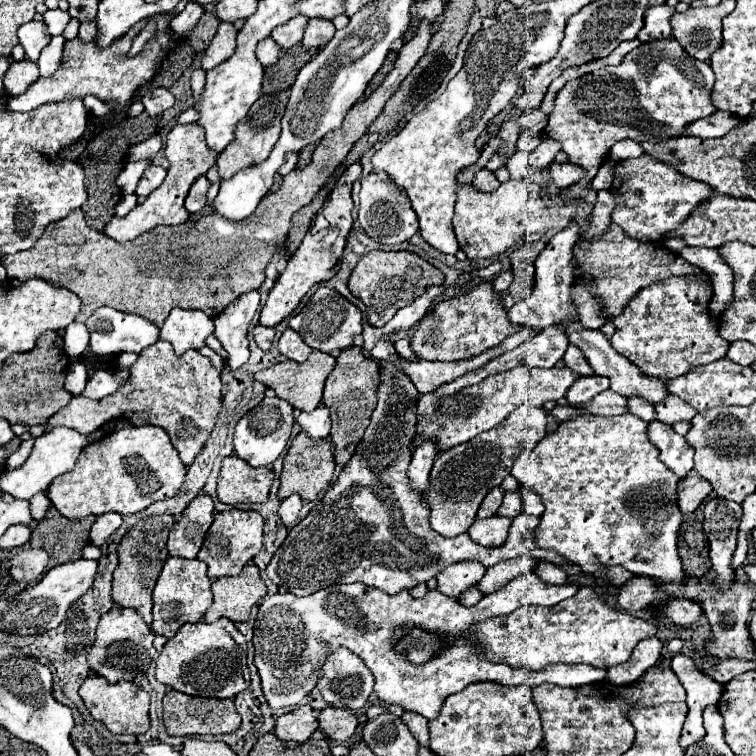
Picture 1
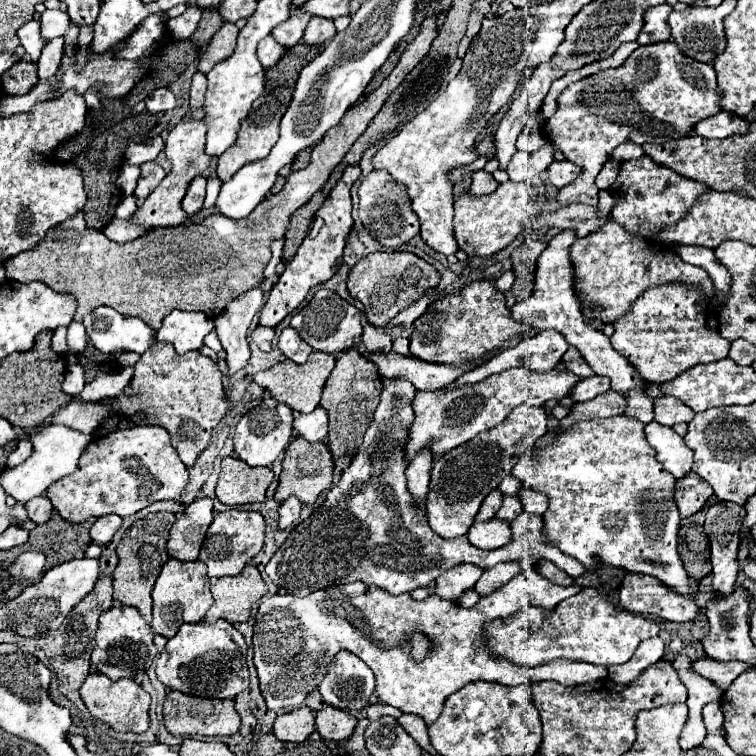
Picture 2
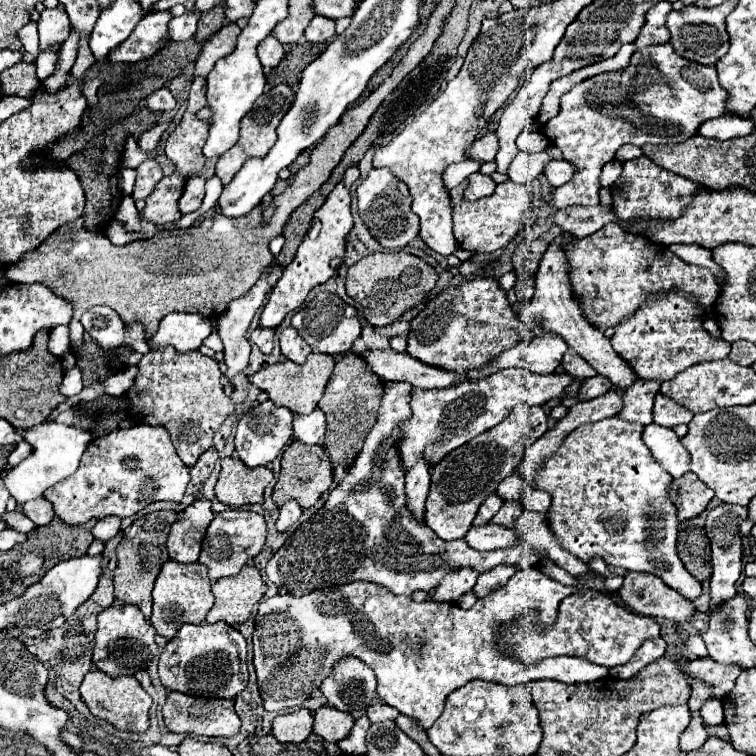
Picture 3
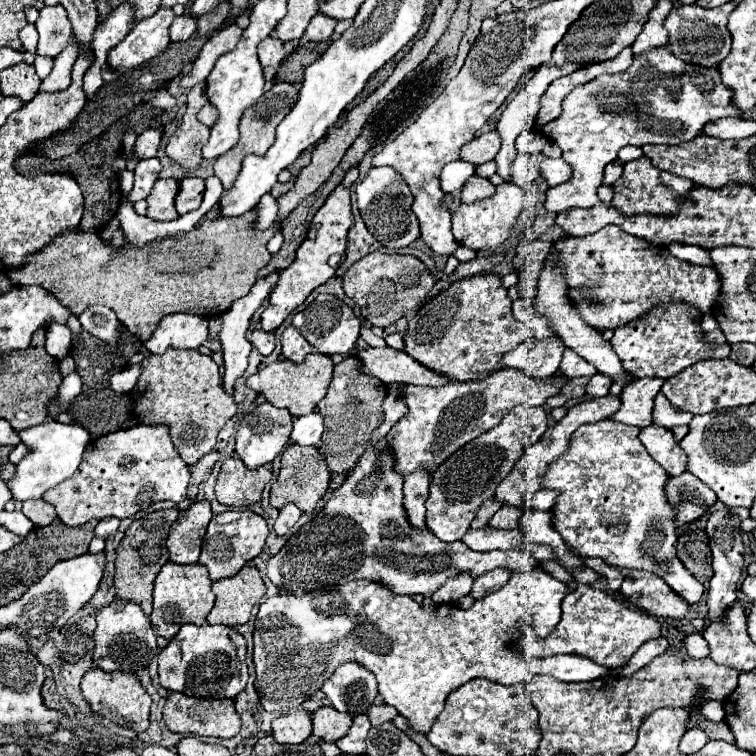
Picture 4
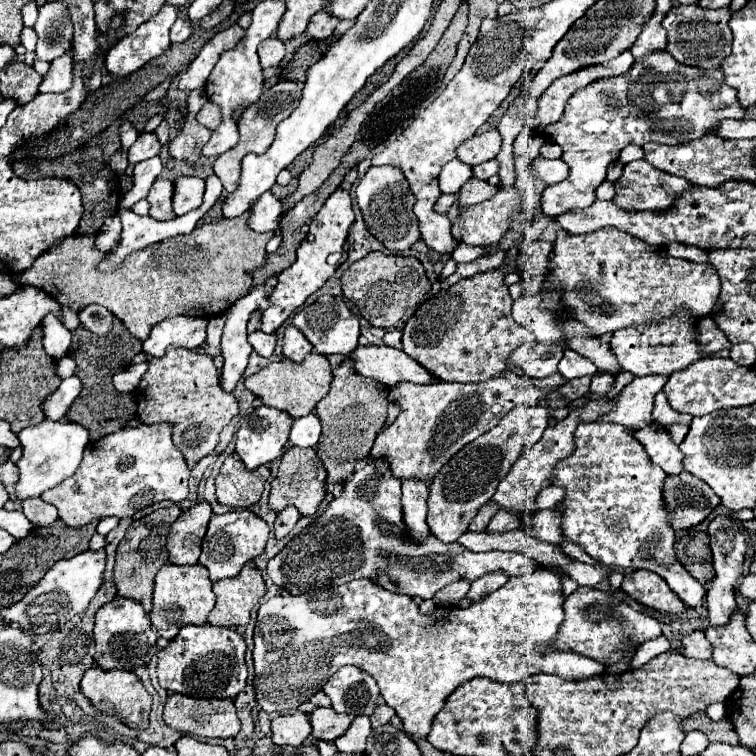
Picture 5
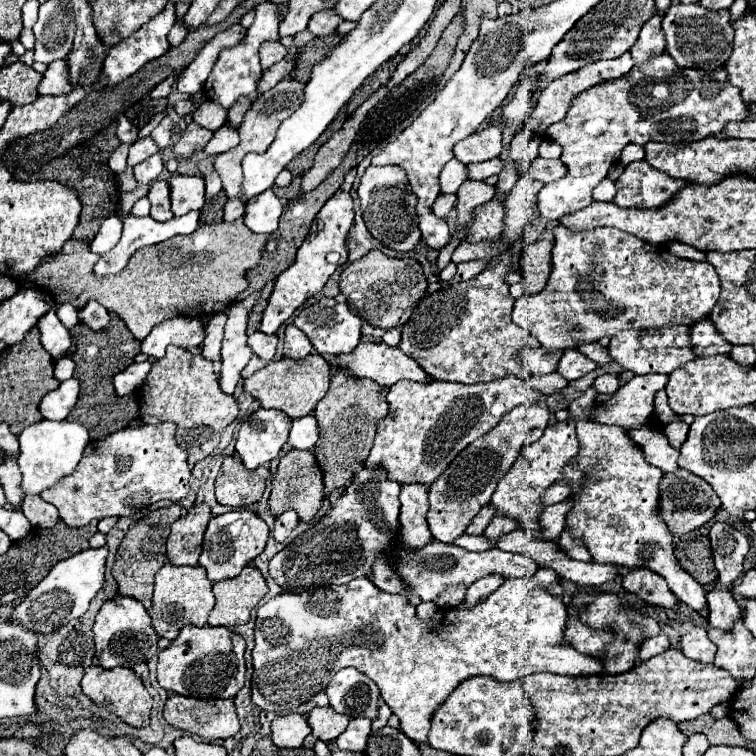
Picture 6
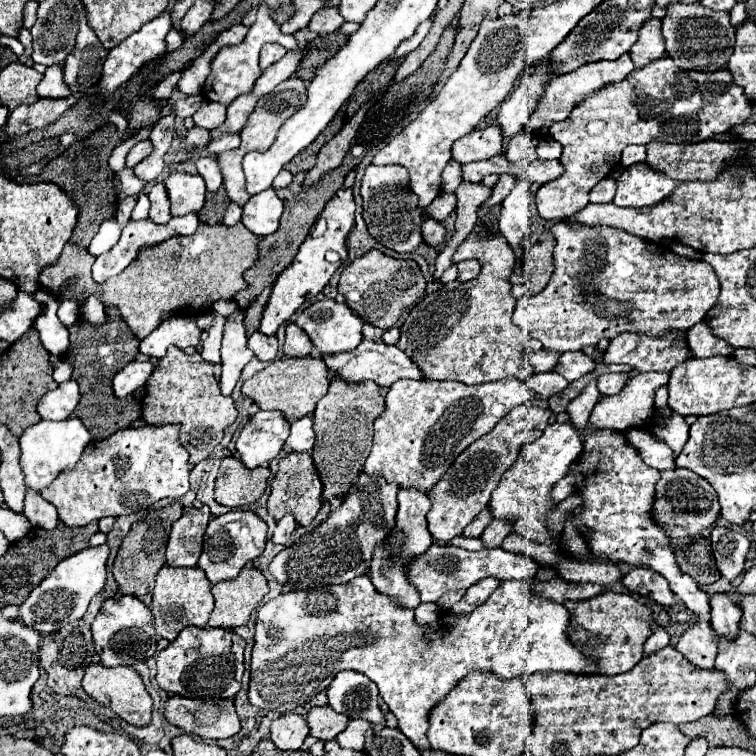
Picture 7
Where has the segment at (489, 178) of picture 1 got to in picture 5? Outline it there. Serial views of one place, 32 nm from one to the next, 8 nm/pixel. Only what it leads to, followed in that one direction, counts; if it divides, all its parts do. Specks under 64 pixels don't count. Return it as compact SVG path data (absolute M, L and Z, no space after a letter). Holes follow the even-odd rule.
M470 178L458 192L458 206L460 208L470 208L478 202L484 202L488 198L492 198L498 192L496 186L490 186L486 180L478 180L478 178Z

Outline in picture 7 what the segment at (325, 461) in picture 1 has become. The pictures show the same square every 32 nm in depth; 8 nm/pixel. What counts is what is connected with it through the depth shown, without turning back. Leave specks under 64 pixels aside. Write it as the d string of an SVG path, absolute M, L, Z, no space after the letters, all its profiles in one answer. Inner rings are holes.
M292 452L288 456L284 456L280 460L280 470L274 476L272 484L270 484L272 492L268 498L268 514L274 520L280 520L284 514L292 514L296 518L296 522L300 526L310 526L314 516L318 514L320 506L322 506L322 482L318 478L318 472L312 464L312 456L310 454L298 454Z

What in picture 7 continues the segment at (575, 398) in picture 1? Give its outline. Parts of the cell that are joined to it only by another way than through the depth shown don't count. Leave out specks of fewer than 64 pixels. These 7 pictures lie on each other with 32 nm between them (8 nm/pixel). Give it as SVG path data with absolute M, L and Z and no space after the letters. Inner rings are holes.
M602 374L600 378L598 378L598 390L600 390L600 394L604 394L604 396L614 396L614 394L618 394L628 382L630 382L630 374Z

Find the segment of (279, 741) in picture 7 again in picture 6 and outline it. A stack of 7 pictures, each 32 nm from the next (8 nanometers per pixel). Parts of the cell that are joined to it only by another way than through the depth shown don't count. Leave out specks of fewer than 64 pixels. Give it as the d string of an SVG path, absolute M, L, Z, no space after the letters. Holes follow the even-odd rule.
M292 712L274 718L270 738L278 748L300 748L308 734L310 734L310 726L306 722L306 716Z

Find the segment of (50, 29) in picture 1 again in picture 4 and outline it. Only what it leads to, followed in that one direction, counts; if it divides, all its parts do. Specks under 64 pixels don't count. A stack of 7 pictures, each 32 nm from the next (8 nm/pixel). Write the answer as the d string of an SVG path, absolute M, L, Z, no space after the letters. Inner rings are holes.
M62 4L44 6L34 26L40 36L38 50L36 50L38 56L56 58L66 48L68 40L72 38L72 24Z

